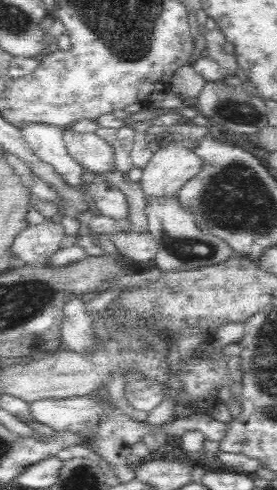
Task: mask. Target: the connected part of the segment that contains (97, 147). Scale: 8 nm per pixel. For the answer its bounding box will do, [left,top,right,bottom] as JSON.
[63,127,115,179]

